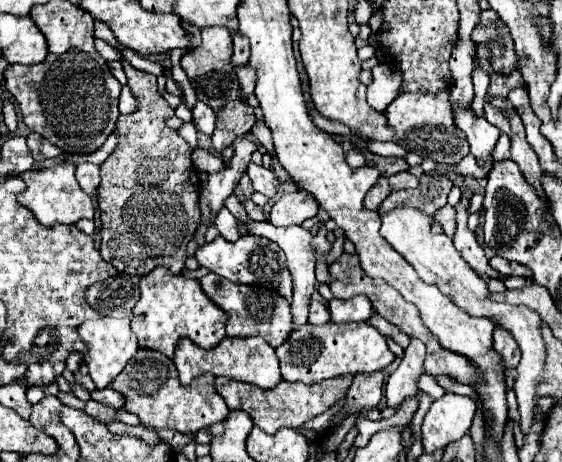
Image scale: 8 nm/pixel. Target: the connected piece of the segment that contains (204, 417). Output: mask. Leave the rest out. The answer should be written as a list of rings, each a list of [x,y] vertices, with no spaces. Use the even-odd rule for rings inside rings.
[[[138,350],[134,354],[134,360],[126,364],[126,368],[116,376],[110,388],[124,394],[124,410],[136,414],[144,426],[170,428],[182,434],[196,434],[202,428],[224,422],[230,414],[224,398],[214,390],[212,374],[198,376],[192,380],[190,386],[182,386],[174,362],[168,356],[162,356],[162,352]]]

